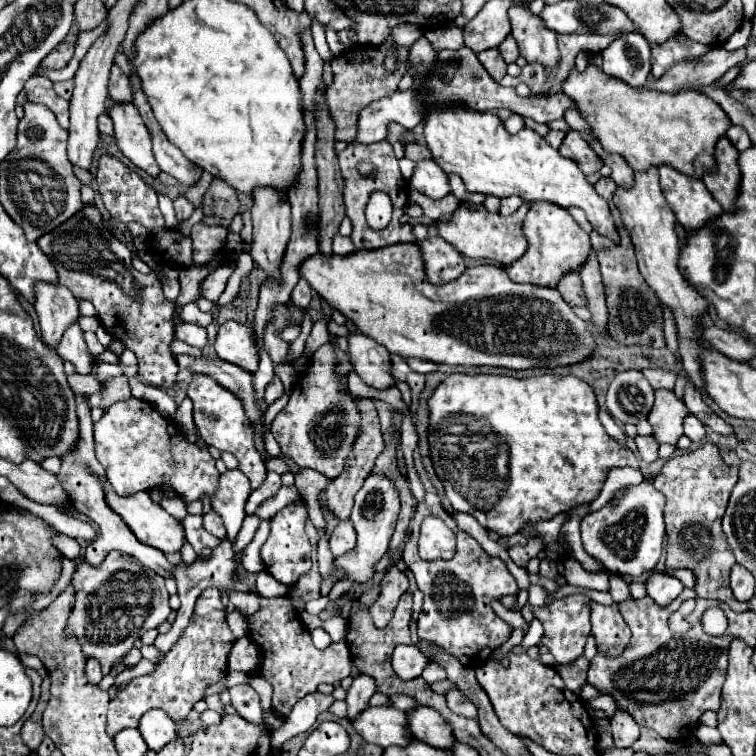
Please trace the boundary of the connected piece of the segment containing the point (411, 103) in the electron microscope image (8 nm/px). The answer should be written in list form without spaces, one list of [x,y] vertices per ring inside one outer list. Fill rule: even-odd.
[[[411,89],[395,91],[389,97],[373,101],[359,113],[355,143],[371,145],[371,143],[383,141],[387,135],[389,121],[397,121],[403,127],[413,129],[417,123],[421,123],[421,119],[423,119],[423,113],[415,103],[413,91]]]

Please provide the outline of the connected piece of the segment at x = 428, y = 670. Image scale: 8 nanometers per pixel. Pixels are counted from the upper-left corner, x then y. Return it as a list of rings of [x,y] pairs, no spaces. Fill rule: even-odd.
[[[429,663],[429,665],[423,669],[423,675],[421,675],[421,677],[423,677],[427,683],[437,683],[437,681],[447,679],[445,673],[441,671],[441,667],[435,665],[435,663]]]

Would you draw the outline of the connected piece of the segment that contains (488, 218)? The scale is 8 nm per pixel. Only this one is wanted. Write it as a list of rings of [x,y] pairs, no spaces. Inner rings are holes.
[[[461,203],[451,219],[447,221],[437,221],[437,233],[451,243],[461,255],[465,257],[473,257],[473,259],[497,259],[503,265],[509,265],[511,261],[519,259],[525,249],[527,249],[527,241],[521,233],[521,223],[525,219],[527,213],[527,203],[523,203],[513,215],[505,217],[499,213],[489,213],[483,205],[473,205],[473,203]]]

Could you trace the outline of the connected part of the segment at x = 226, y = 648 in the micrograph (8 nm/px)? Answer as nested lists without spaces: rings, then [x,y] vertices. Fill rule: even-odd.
[[[205,589],[195,603],[195,615],[185,627],[183,635],[149,675],[135,677],[109,701],[107,713],[107,733],[113,737],[125,727],[137,727],[139,717],[157,707],[163,709],[173,721],[183,721],[195,701],[205,697],[205,687],[219,683],[227,675],[227,655],[233,647],[233,633],[225,621],[225,607],[219,589]]]

